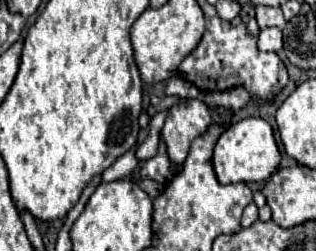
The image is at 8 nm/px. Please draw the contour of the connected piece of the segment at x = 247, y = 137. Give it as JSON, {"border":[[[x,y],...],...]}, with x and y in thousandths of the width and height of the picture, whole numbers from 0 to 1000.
{"border":[[[775,470],[775,478],[737,486],[699,534],[674,606],[674,661],[699,733],[832,725],[858,709],[858,693],[883,669],[883,653],[889,653],[889,606],[870,566],[864,510],[832,470]]]}

